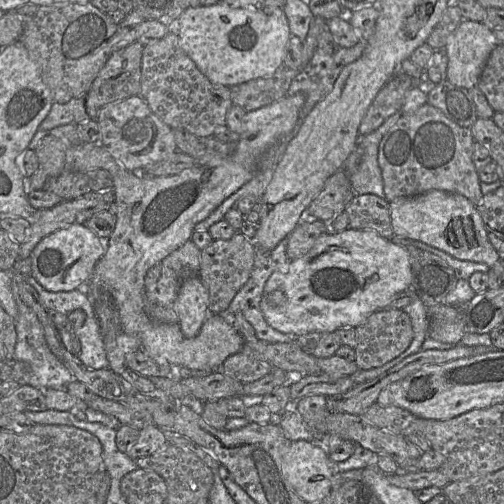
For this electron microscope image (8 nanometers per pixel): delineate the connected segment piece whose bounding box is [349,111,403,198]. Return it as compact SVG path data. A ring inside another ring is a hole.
M401 112L387 118L375 131L358 139L360 160L349 180L356 195L373 194L384 198L383 178L378 164L378 149L383 136L402 117Z

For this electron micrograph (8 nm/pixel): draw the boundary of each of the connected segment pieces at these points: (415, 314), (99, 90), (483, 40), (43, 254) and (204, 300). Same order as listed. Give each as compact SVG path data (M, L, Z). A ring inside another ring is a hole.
M414 297L412 302L402 309L410 317L413 328L413 340L410 346L398 357L384 364L383 372L388 371L392 367L402 362L410 355L418 353L429 332L429 315L428 307L424 305L421 299Z
M136 41L108 58L84 97L89 117L95 118L108 104L140 94L143 50Z
M463 20L445 46L447 80L468 90L477 86L483 68L497 45L493 31L484 23Z
M73 224L62 228L43 238L33 250L31 276L49 292L83 289L107 247L107 239L99 238L85 224Z
M199 276L183 281L174 303L178 324L186 338L195 337L209 316L209 292Z

